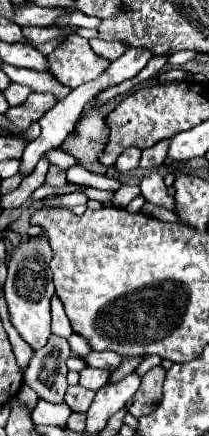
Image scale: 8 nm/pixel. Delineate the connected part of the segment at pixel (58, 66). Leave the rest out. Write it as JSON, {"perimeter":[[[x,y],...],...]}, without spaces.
{"perimeter":[[[79,35],[65,37],[45,59],[49,63],[49,73],[59,83],[73,89],[97,79],[111,65],[109,59],[95,55],[89,41]]]}

